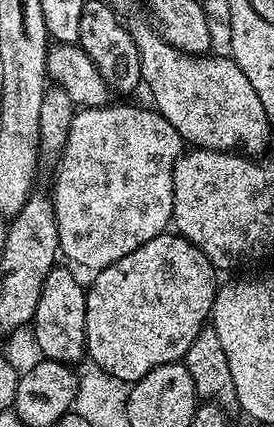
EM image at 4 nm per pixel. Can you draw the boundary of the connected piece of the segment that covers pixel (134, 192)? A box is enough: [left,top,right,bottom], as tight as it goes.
[51,106,183,269]

